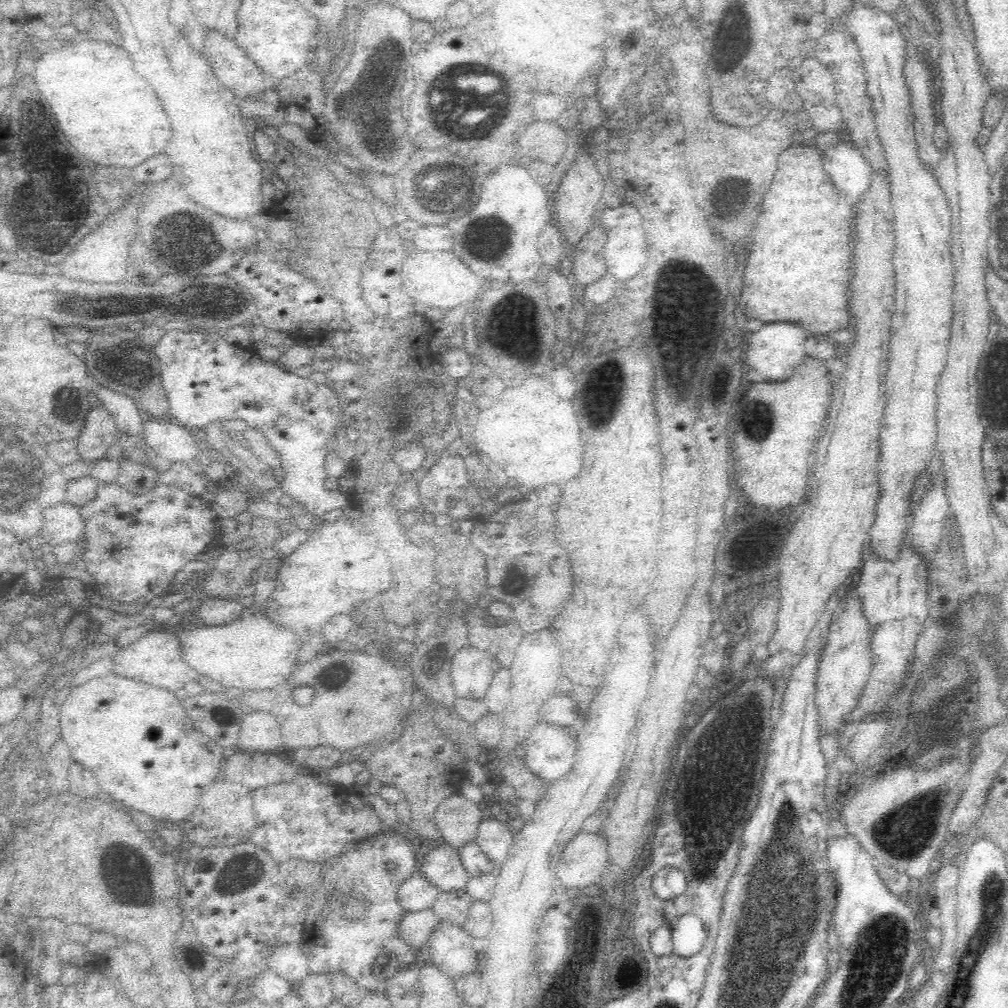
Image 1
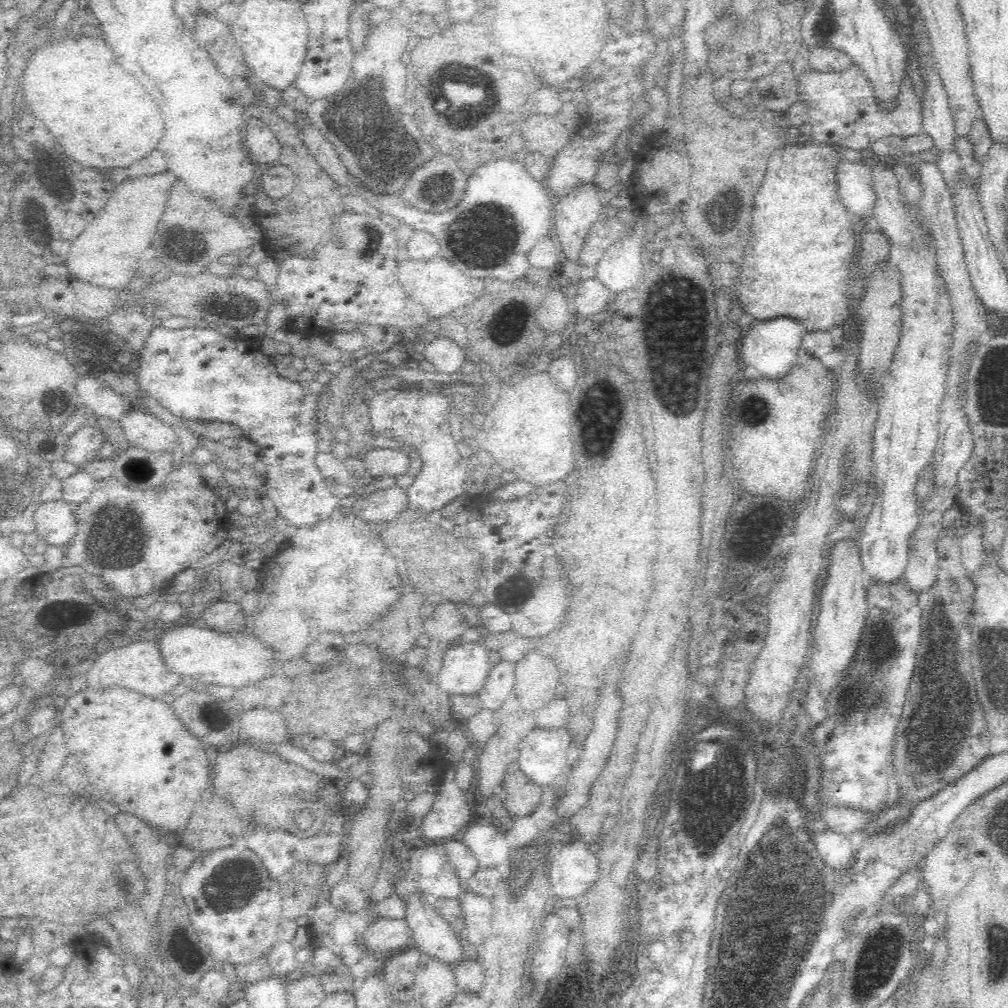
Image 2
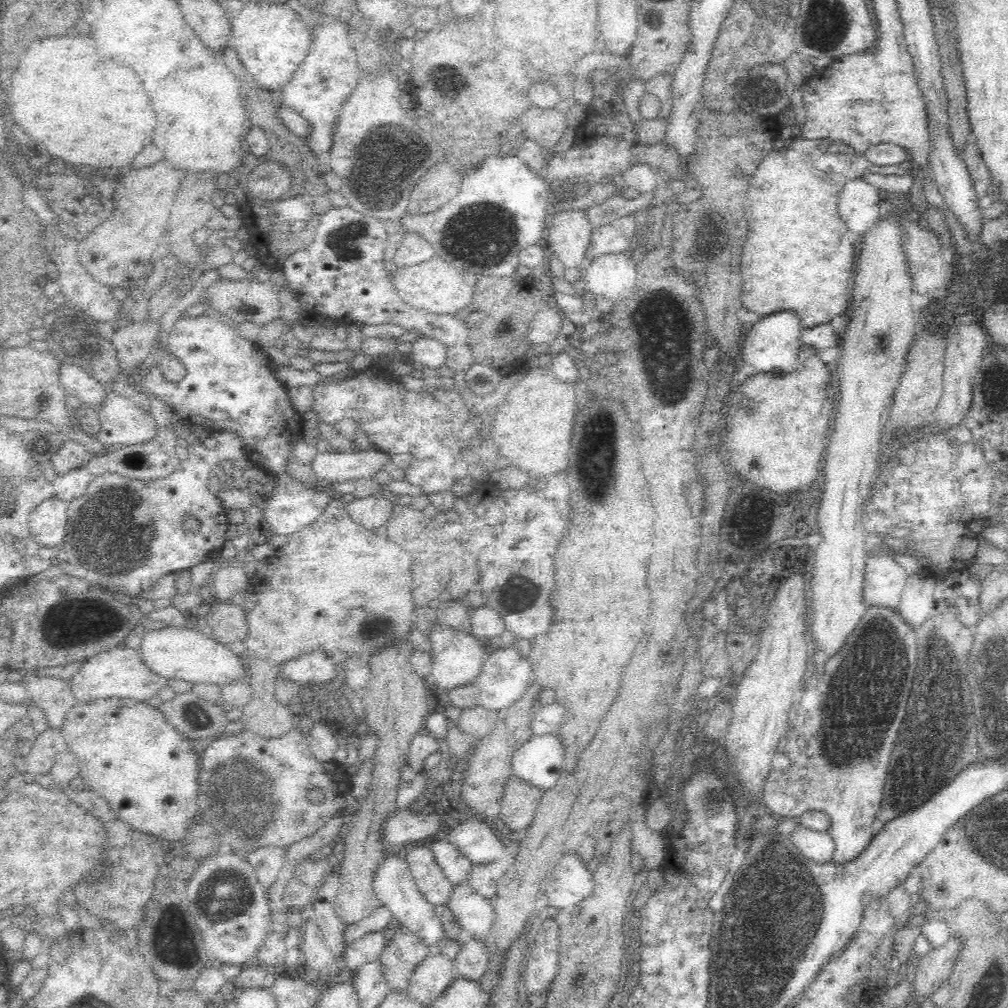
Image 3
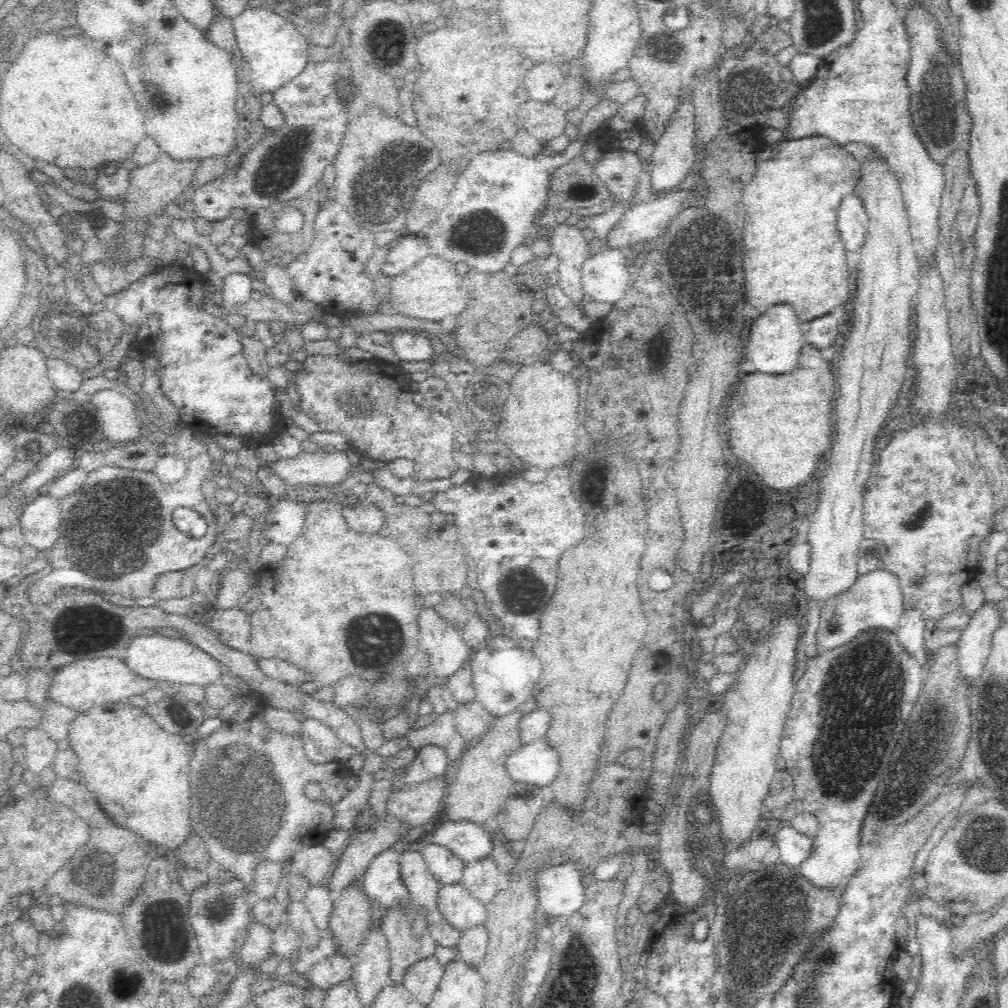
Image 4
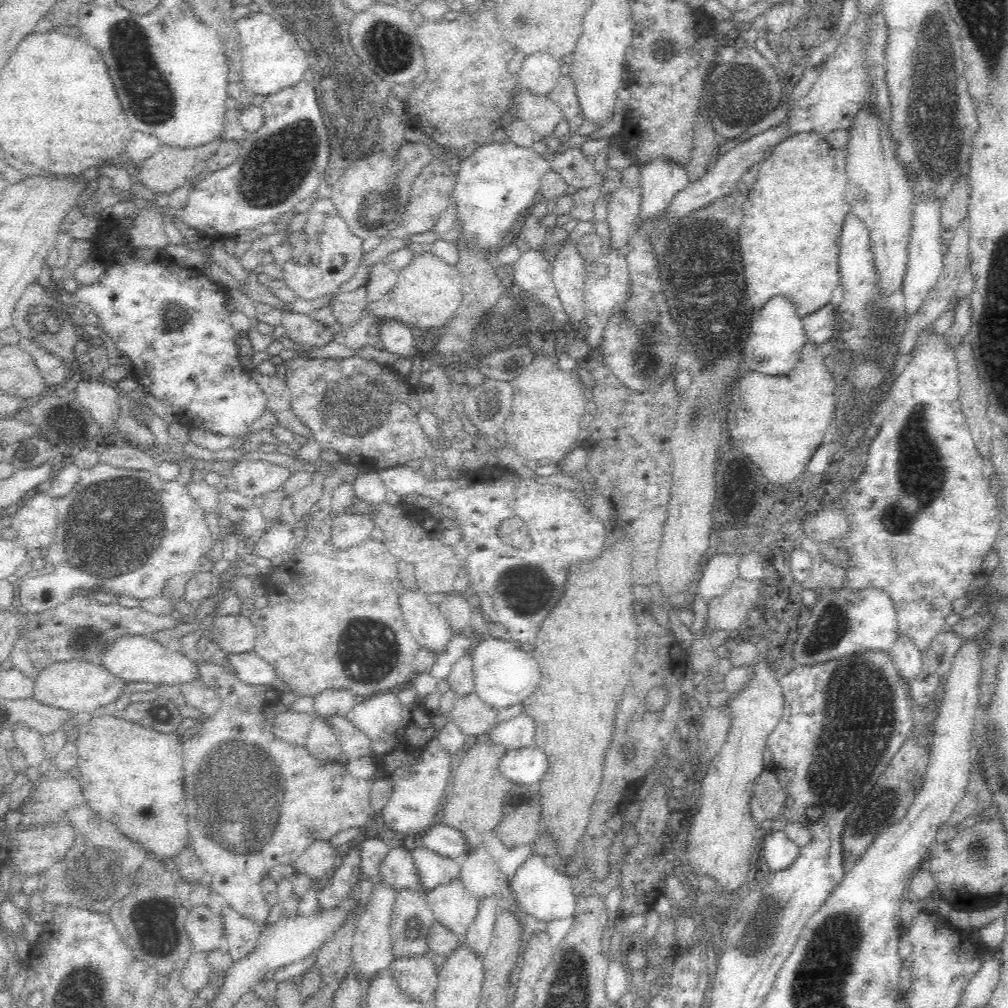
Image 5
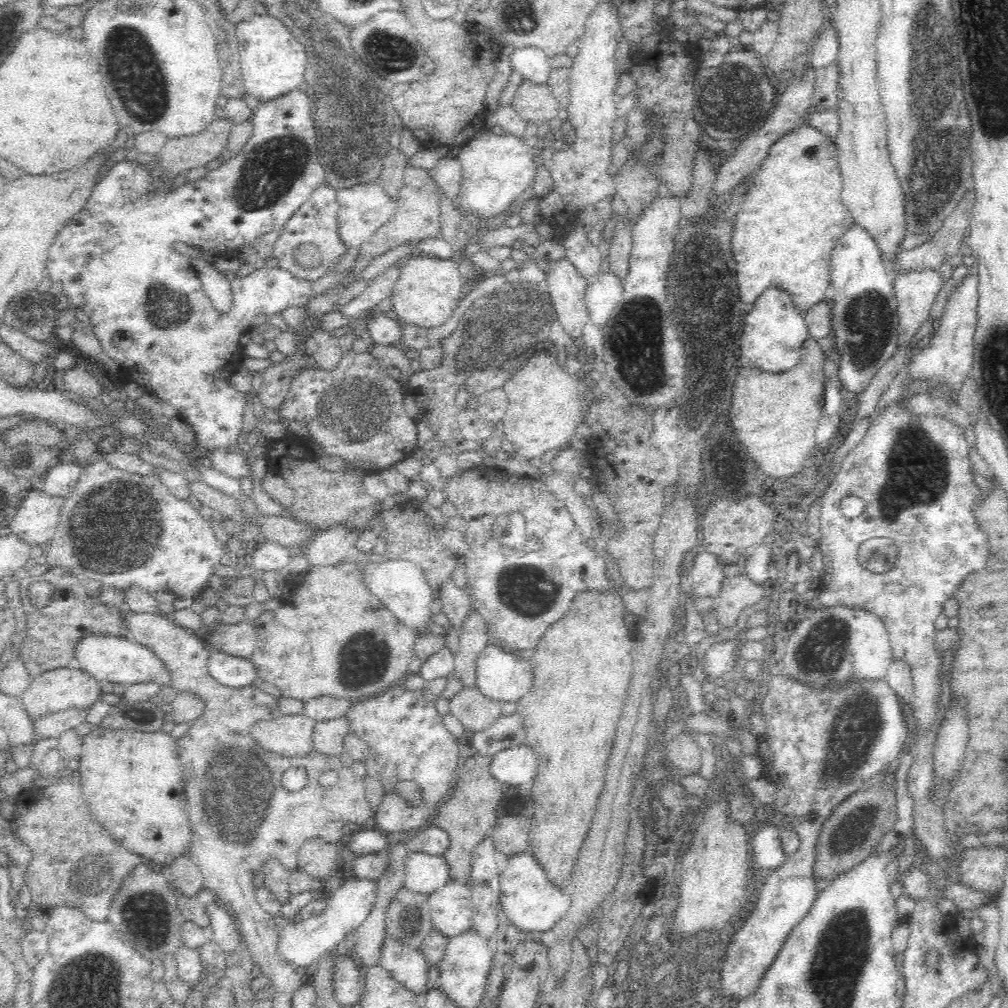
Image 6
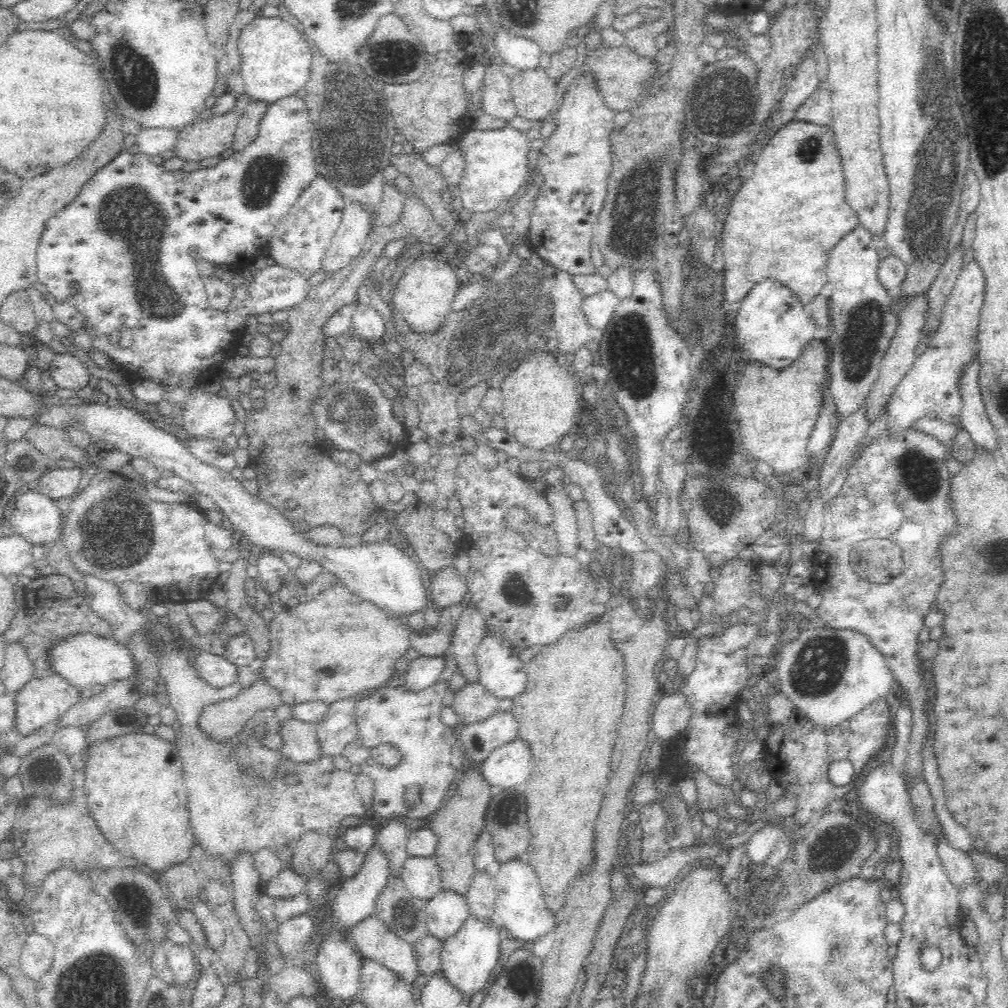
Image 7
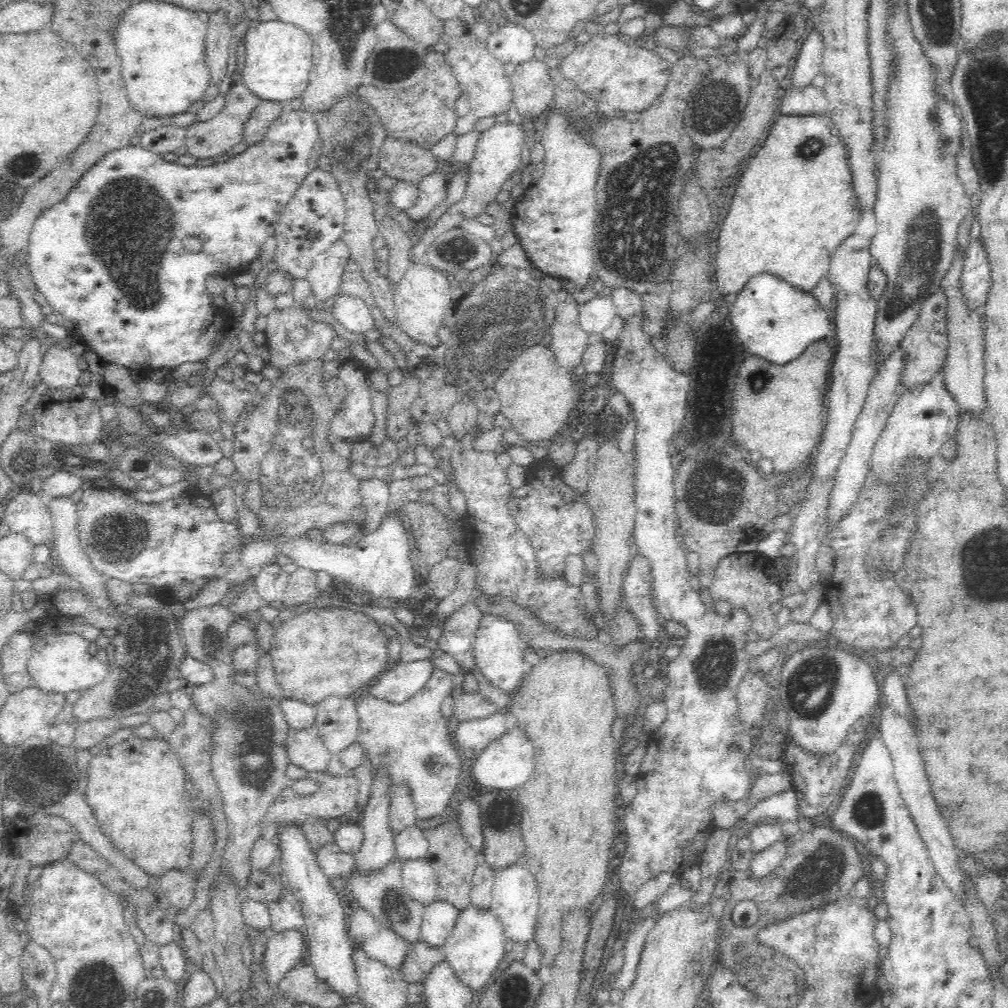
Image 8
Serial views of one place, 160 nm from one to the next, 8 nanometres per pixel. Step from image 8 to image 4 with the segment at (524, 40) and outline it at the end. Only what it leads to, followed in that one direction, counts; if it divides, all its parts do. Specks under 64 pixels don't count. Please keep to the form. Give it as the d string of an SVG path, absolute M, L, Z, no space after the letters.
M540 64L526 76L526 88L532 100L550 102L562 84L562 74L552 64Z

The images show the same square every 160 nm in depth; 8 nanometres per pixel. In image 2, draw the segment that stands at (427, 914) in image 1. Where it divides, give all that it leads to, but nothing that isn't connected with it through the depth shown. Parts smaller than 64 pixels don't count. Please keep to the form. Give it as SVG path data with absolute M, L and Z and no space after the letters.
M382 917L373 922L363 934L362 942L378 948L382 952L396 952L412 946L415 942L415 932L405 918Z

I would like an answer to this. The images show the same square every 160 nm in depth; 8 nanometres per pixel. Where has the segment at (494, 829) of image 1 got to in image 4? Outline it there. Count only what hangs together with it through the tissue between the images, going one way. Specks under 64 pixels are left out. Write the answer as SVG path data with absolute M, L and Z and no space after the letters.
M452 819L436 830L432 840L452 850L464 862L488 858L494 846L490 834L486 832L486 825L468 821L454 822Z

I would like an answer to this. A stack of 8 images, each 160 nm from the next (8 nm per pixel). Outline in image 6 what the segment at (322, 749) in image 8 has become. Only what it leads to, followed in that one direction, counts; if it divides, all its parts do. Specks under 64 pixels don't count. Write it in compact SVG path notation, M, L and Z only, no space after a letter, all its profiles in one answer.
M303 714L257 722L252 733L266 750L302 756L312 750L315 720Z

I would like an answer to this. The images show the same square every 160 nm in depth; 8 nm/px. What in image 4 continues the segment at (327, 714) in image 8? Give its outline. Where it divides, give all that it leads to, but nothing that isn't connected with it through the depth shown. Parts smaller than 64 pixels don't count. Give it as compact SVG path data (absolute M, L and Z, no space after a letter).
M306 719L300 732L304 736L307 757L312 762L322 765L336 760L336 752L342 742L329 726L316 719Z

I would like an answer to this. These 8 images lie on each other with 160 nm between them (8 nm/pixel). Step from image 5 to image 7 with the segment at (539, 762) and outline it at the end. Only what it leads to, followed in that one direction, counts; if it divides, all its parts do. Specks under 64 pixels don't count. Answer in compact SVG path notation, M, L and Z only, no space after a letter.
M518 738L493 750L481 769L492 786L512 788L524 784L532 768L534 758L528 743Z

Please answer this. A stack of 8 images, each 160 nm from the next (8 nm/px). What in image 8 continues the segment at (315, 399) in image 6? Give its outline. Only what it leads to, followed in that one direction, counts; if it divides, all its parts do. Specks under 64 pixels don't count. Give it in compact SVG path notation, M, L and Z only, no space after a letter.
M350 361L339 368L339 377L345 382L344 398L334 408L334 416L329 418L329 436L350 443L354 438L370 438L374 434L376 418L367 375L356 362Z

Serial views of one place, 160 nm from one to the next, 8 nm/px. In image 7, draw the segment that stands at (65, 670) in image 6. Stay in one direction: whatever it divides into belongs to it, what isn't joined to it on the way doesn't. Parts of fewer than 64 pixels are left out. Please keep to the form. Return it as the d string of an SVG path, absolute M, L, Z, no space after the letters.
M56 672L46 675L46 678L30 679L30 682L14 695L17 706L17 727L21 736L30 734L41 726L56 722L64 712L84 698L84 689Z

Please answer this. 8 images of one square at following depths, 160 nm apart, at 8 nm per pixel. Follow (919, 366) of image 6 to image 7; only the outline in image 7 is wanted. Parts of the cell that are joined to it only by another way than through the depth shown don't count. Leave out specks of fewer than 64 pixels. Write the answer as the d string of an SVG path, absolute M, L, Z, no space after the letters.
M968 257L954 285L941 307L939 322L926 350L914 358L886 402L887 426L893 426L895 430L912 426L919 417L930 416L954 424L960 418L961 380L977 358L977 334L985 295L984 273L980 265Z

